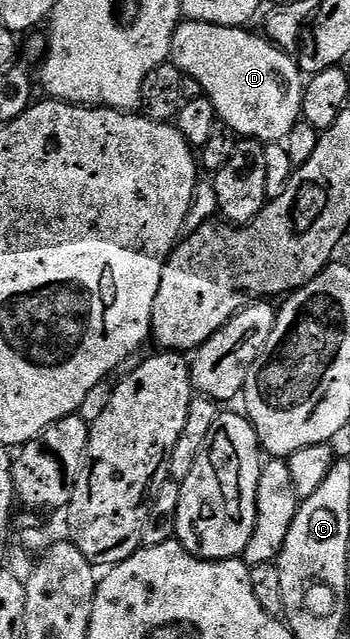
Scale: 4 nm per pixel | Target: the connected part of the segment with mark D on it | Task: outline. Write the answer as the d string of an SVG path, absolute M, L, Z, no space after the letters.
M184 20L173 35L174 64L184 75L197 79L204 94L211 100L218 120L223 121L232 134L243 139L264 143L283 143L287 136L300 124L303 115L303 91L305 74L292 54L278 49L266 36L250 33L247 27L234 29L213 23Z

